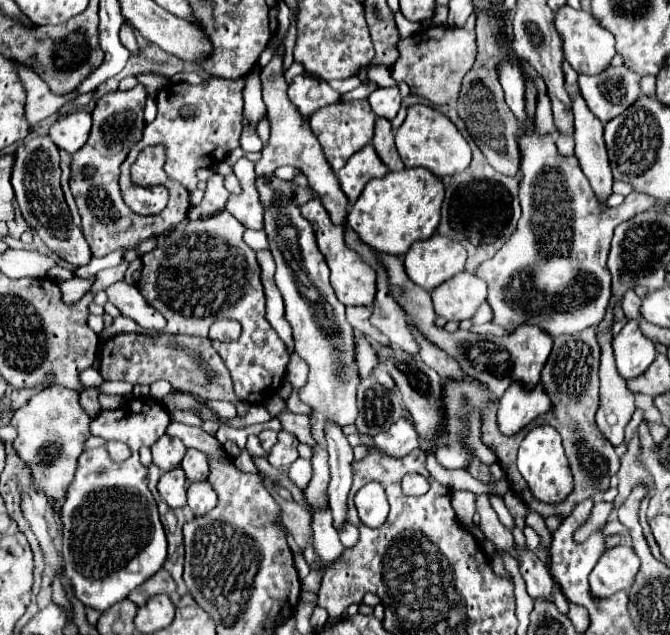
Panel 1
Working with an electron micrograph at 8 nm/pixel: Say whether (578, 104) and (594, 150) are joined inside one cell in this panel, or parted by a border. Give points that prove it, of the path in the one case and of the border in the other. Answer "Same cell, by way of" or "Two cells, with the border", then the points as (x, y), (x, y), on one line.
Same cell, by way of (585, 127)

